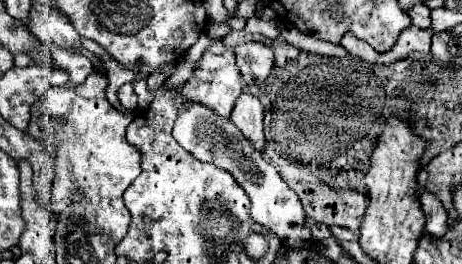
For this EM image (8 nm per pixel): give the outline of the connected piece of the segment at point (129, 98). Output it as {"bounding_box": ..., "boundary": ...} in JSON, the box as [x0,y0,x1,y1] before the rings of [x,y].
{"bounding_box":[117,83,137,111],"boundary":[[[125,83],[125,85],[119,89],[117,95],[119,95],[119,101],[121,101],[123,107],[127,107],[127,109],[131,109],[131,111],[137,107],[137,95],[135,95],[131,83]]]}

